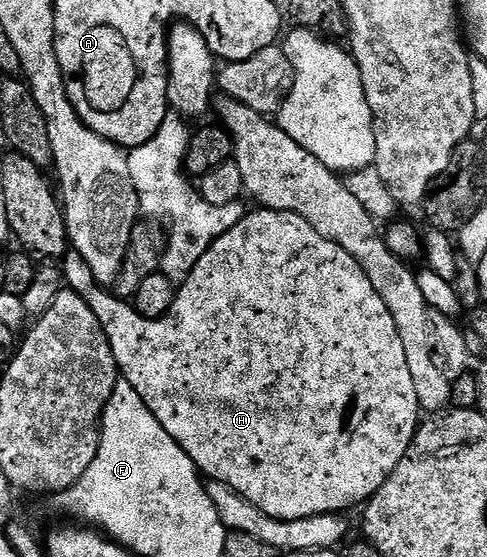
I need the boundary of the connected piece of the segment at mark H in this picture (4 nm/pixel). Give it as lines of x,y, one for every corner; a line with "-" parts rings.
256,210
258,211
244,216
235,227
234,224
227,226
224,237
220,237
220,241
216,241
212,245
212,249
208,249
208,253
204,253
204,257
200,257
200,262
196,265
196,269
192,269
188,281
184,281
177,288
170,312
159,319
145,319
134,308
133,302
120,299
109,290
99,287
96,277
92,277
91,267
84,262
63,262
61,264
62,277
69,290
75,291
77,295
84,297
84,301
88,301
88,309
92,309
92,313
96,313
100,325
104,325
104,333
108,333
108,341
112,345
112,357
116,357
116,365
121,378
126,379
128,385
132,385
132,389
136,389
136,393
140,393
140,397
144,397
144,405
148,405
148,409
152,409
156,421
160,421
160,425
164,425
164,429
168,429
168,437
176,440
180,449
184,449
184,453
188,453
188,457
192,457
199,472
207,480
223,482
228,489
234,490
244,501
251,502
256,509
263,510
270,518
290,520
312,518
324,514
337,516
339,513
346,513
349,507
354,507
357,503
362,505
370,500
377,491
382,489
384,481
388,481
388,477
394,472
396,465
400,465
402,458
410,452
410,445
413,443
414,435
420,426
420,418
418,419
420,408
416,397
416,384
412,382
412,373
408,370
408,357
404,357
404,344
400,342
400,333
396,333
396,321
392,321
392,313
388,313
388,305
384,305
384,301
380,301
380,293
376,293
376,289
372,289
372,281
368,281
368,273
364,273
364,269
360,269
356,257
352,257
352,253
344,253
344,249
340,249
340,245
336,241
322,237
304,217
298,216
295,212

